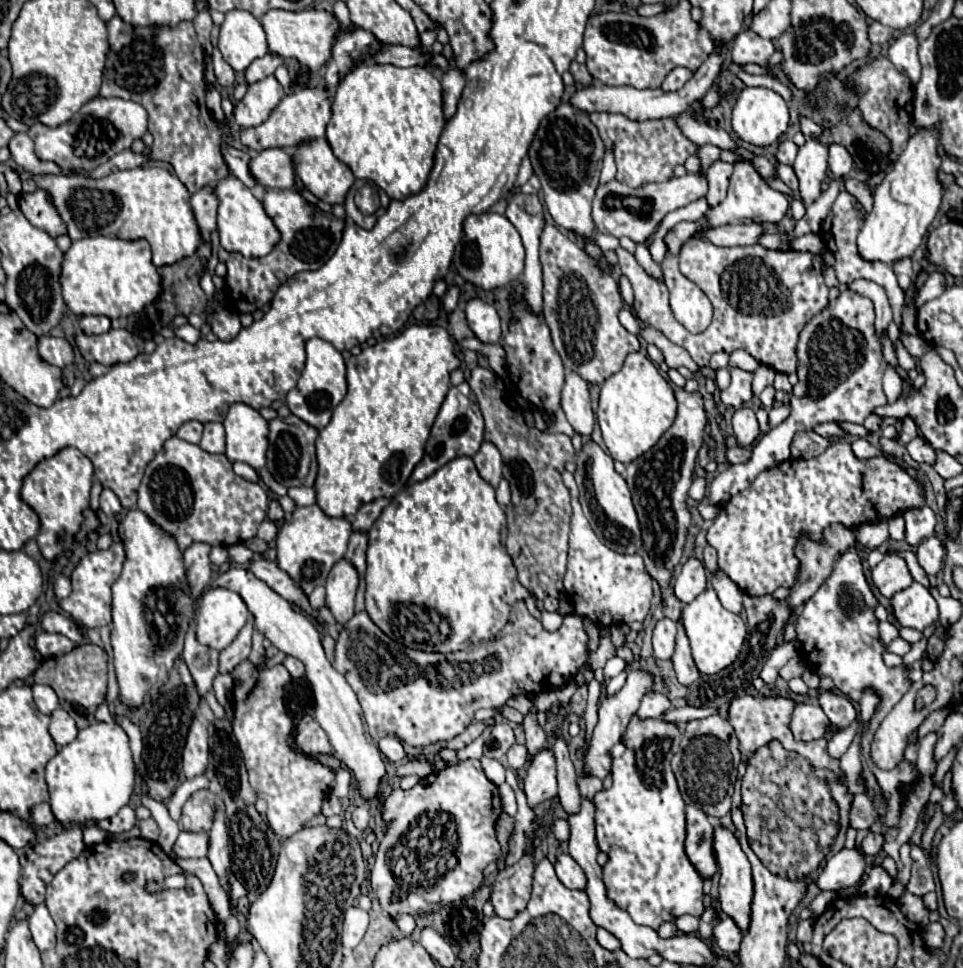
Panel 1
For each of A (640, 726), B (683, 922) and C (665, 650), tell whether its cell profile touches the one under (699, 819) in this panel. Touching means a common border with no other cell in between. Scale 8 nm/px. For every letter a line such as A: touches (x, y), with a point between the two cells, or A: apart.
A: touches (684, 847)
B: apart
C: apart

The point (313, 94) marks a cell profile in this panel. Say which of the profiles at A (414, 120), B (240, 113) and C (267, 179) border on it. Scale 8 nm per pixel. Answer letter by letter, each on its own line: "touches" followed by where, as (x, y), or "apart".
A: touches (330, 116)
B: touches (267, 116)
C: touches (272, 147)

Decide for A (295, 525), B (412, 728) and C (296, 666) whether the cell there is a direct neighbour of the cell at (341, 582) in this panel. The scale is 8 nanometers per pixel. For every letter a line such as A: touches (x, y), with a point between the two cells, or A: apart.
A: touches (331, 568)
B: touches (348, 619)
C: apart

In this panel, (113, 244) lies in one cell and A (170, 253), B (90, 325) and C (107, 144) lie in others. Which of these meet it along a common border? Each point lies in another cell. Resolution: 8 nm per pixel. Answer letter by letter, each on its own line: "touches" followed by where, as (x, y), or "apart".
A: touches (123, 239)
B: touches (95, 315)
C: apart

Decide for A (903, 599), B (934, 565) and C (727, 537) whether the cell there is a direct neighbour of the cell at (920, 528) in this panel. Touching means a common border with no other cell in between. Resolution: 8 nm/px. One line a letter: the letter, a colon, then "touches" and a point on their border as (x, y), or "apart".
A: apart
B: touches (924, 539)
C: touches (913, 507)

